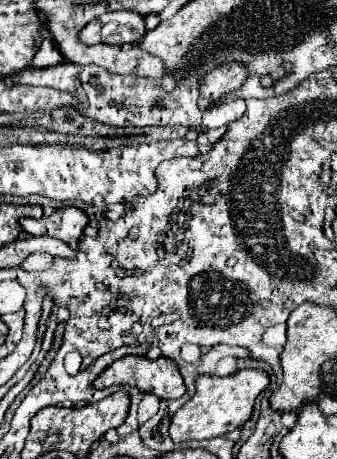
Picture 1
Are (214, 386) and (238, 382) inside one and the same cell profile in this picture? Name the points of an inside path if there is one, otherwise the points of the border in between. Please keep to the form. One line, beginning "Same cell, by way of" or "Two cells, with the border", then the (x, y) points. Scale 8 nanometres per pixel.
Same cell, by way of (226, 384)

